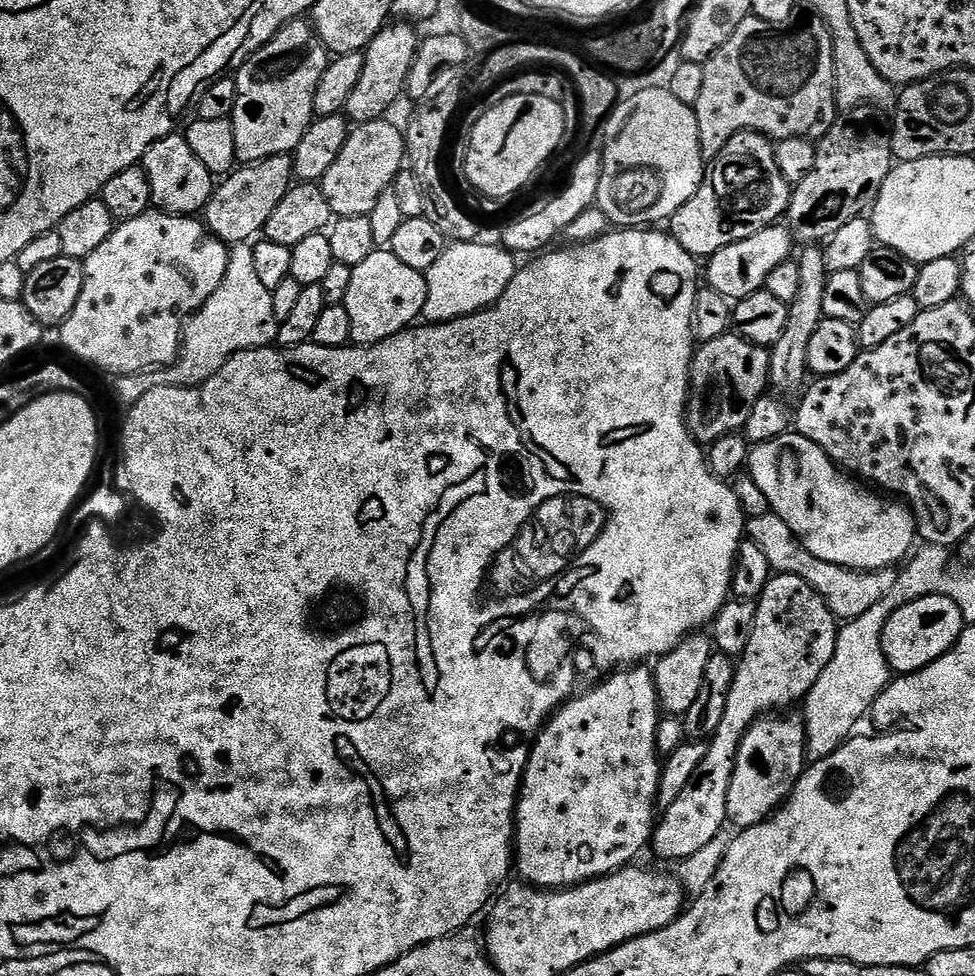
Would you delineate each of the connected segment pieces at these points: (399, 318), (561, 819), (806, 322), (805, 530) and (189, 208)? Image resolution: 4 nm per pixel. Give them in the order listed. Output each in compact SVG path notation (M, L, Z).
M390 250L374 251L366 262L353 268L344 305L346 314L350 314L351 343L356 346L377 344L415 325L423 317L426 275L414 270L414 266L406 266L406 262L401 262Z
M624 666L619 670L613 671L611 674L605 678L601 684L596 684L593 686L589 692L584 692L579 696L579 694L573 695L571 699L560 705L551 716L548 717L548 723L540 729L539 732L535 733L534 741L536 740L536 745L531 745L530 751L528 753L528 765L524 767L524 779L520 781L520 795L516 798L516 831L514 833L514 868L518 873L520 871L519 879L521 881L535 884L538 888L547 888L549 890L563 890L565 888L574 888L577 884L585 884L587 880L597 880L600 876L608 876L612 872L616 872L620 868L627 868L633 863L632 860L636 855L639 854L643 848L647 849L649 847L652 833L658 823L658 797L660 795L660 774L662 771L662 757L659 752L656 751L656 731L660 725L662 719L662 709L660 707L660 699L656 693L656 683L652 677L653 669L648 666Z
M808 246L803 251L804 253L798 256L798 294L794 302L788 305L786 330L782 330L782 338L778 338L778 342L770 348L768 383L773 393L784 398L792 395L795 397L805 387L810 376L808 370L810 338L814 338L814 330L818 330L818 326L826 319L822 310L822 297L826 295L829 271L823 247Z
M789 430L778 438L770 438L770 442L755 445L748 453L746 472L765 494L771 511L786 522L800 544L815 558L840 567L868 572L891 568L907 561L917 547L916 518L907 503L889 498L857 482L851 475L837 468L836 463L817 444L810 442L810 438L800 432Z
M173 134L155 140L150 150L146 150L142 167L150 178L152 203L159 211L170 212L177 216L203 213L214 191L214 177L210 170L206 170L206 166L202 166L194 150L190 150L187 135Z

